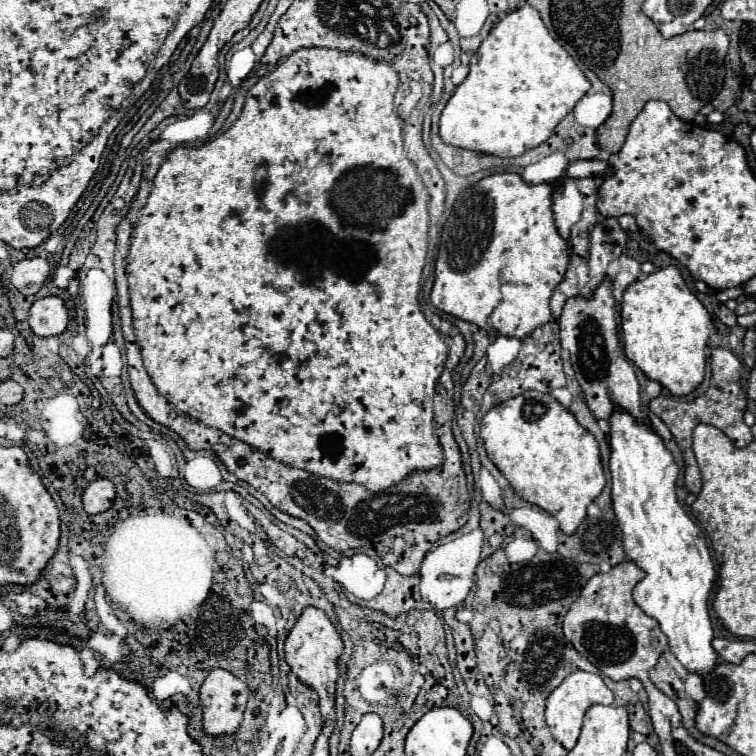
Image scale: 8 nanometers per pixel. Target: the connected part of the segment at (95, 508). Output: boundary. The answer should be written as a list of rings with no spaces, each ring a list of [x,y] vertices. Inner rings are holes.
[[[106,478],[102,480],[94,480],[88,484],[88,488],[84,490],[82,494],[82,504],[84,504],[84,510],[88,514],[100,514],[104,510],[110,508],[112,500],[114,500],[114,484]]]

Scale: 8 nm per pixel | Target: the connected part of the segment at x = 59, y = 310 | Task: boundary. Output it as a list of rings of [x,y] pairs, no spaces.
[[[46,296],[32,304],[28,324],[38,336],[62,334],[68,324],[68,310],[58,296]]]

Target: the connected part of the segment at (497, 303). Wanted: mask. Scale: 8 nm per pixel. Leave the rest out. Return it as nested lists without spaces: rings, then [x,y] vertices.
[[[576,160],[556,182],[526,184],[516,172],[496,172],[462,190],[454,204],[454,212],[448,216],[440,234],[442,242],[436,260],[436,280],[430,294],[432,304],[446,314],[476,324],[492,336],[506,334],[524,338],[534,328],[544,326],[550,320],[548,304],[552,292],[564,280],[566,270],[570,266],[570,242],[560,236],[552,216],[554,190],[568,178],[604,178],[609,172],[611,174],[611,170],[611,166],[604,160]]]

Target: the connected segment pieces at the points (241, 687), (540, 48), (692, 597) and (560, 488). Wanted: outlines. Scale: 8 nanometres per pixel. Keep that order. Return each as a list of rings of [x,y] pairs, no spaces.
[[[214,668],[200,686],[206,734],[234,734],[242,722],[250,690],[232,672]]]
[[[528,2],[504,16],[480,44],[470,60],[470,74],[454,90],[440,116],[440,138],[458,148],[486,152],[494,156],[520,156],[526,150],[546,142],[556,124],[572,112],[576,102],[590,90],[590,82],[572,56],[550,36],[540,12]]]
[[[614,412],[610,418],[610,472],[612,472],[612,506],[618,526],[624,534],[624,552],[632,562],[644,570],[644,578],[634,588],[634,602],[652,618],[658,620],[660,630],[668,638],[668,646],[676,660],[692,674],[706,676],[718,664],[718,654],[712,648],[714,630],[710,622],[710,594],[716,582],[714,562],[710,558],[706,540],[694,520],[684,512],[676,500],[676,478],[678,466],[672,454],[666,450],[662,438],[648,426],[638,424],[626,412]]]
[[[526,390],[524,394],[510,398],[492,410],[486,412],[480,424],[480,436],[484,440],[488,458],[496,464],[496,468],[504,474],[504,478],[512,484],[518,496],[526,502],[540,506],[548,514],[552,514],[560,522],[560,530],[564,534],[574,534],[580,522],[586,518],[586,508],[606,486],[606,476],[600,462],[600,448],[596,438],[578,424],[574,414],[566,410],[556,398],[550,394],[542,394],[536,390]]]

